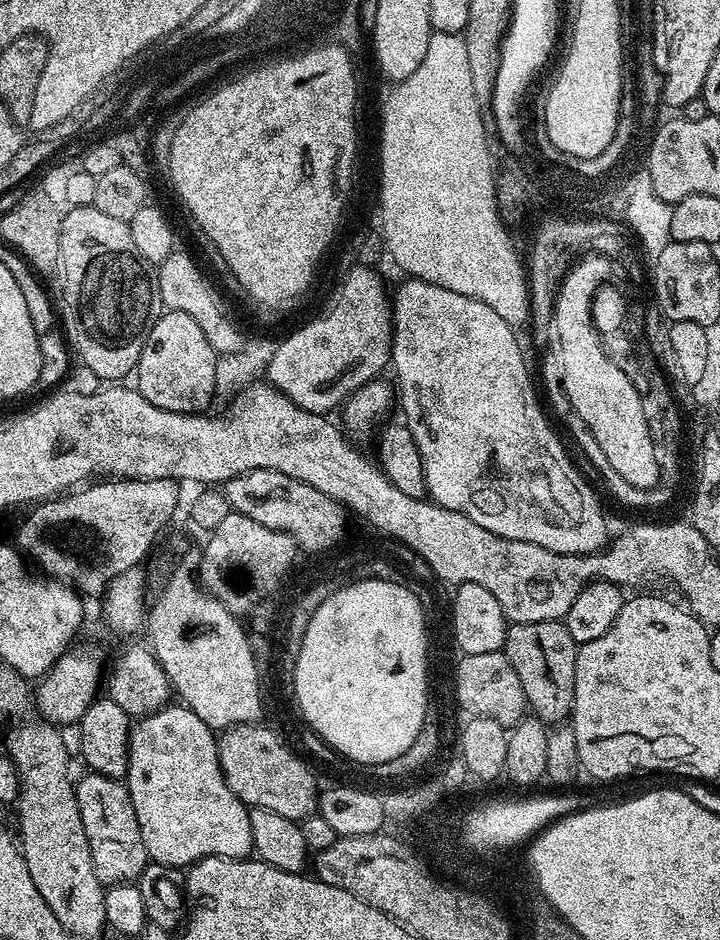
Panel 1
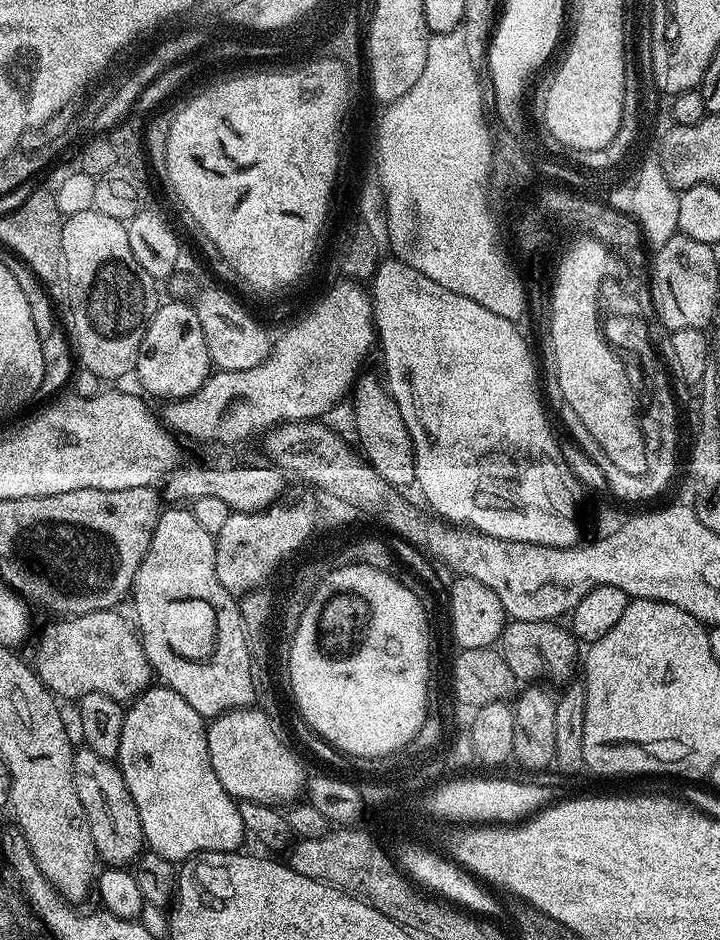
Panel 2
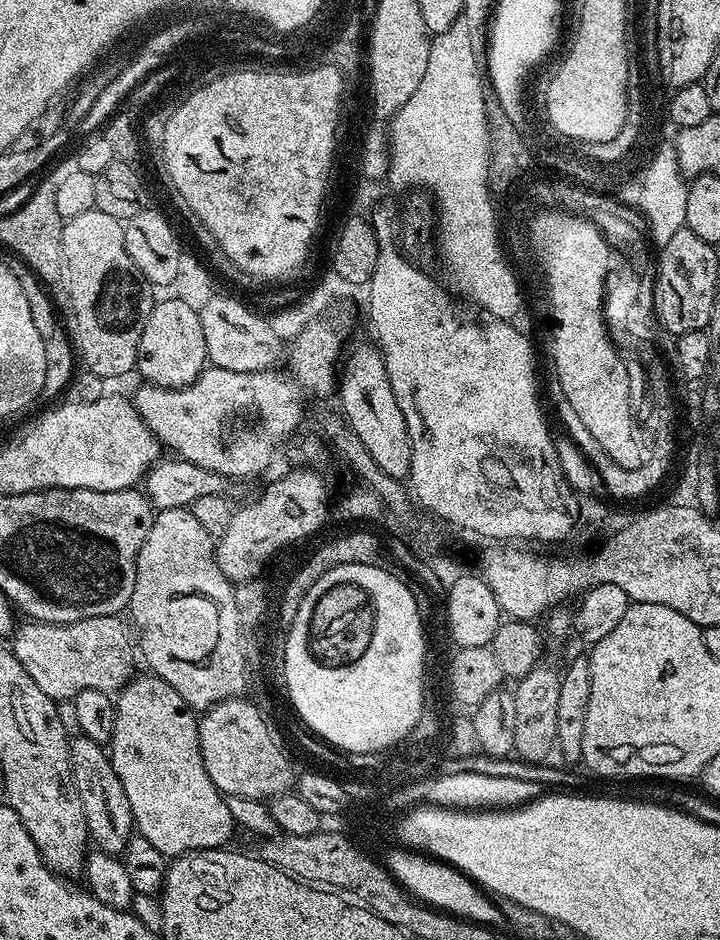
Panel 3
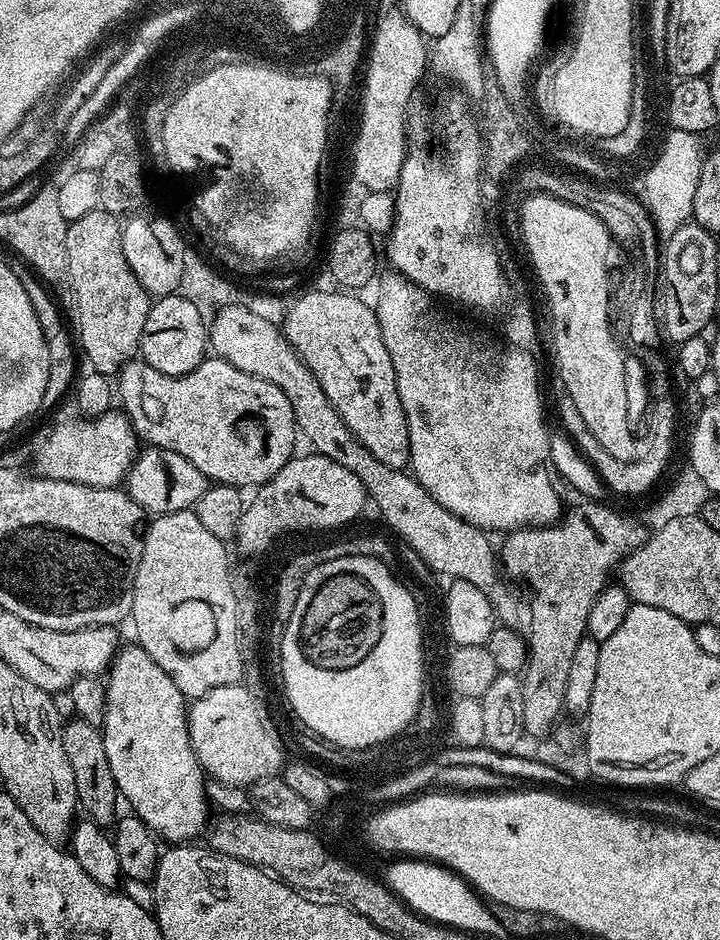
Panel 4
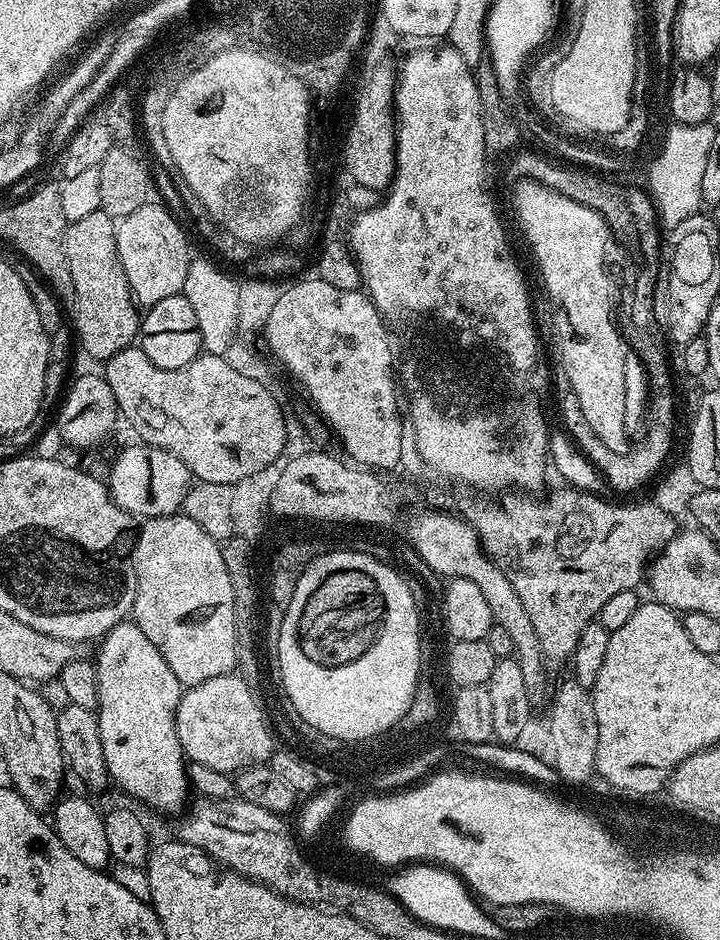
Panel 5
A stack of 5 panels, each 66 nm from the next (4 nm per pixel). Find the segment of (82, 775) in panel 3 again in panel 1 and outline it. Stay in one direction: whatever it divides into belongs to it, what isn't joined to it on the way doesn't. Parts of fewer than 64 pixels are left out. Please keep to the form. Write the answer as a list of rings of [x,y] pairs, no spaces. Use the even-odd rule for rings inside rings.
[[[87,774],[75,785],[78,810],[82,814],[82,826],[90,842],[90,858],[94,862],[94,874],[105,886],[131,884],[139,881],[149,864],[148,851],[138,830],[138,814],[134,814],[134,802],[130,802],[127,783]]]

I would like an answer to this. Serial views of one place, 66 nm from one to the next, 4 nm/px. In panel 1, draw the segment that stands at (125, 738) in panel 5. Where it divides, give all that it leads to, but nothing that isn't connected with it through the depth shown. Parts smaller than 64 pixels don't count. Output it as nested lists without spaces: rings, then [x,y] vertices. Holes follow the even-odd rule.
[[[172,702],[167,706],[160,708],[157,712],[151,712],[149,716],[141,716],[131,725],[128,734],[128,774],[126,783],[130,802],[134,802],[134,814],[138,814],[138,830],[142,834],[142,842],[148,851],[149,861],[158,864],[167,864],[169,868],[183,869],[185,866],[191,866],[197,860],[207,856],[231,856],[233,858],[244,858],[253,851],[252,835],[250,834],[250,818],[248,817],[248,808],[243,800],[239,800],[230,790],[226,778],[220,769],[220,749],[218,747],[217,737],[213,729],[198,718],[189,708],[181,706],[179,703]]]

